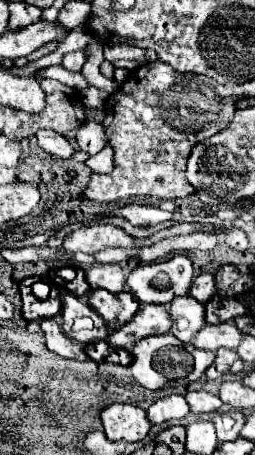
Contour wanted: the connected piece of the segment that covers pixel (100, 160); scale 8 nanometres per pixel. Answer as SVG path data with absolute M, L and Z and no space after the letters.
M107 144L99 154L91 156L87 162L85 162L93 172L97 174L107 174L113 170L113 148L111 144Z

